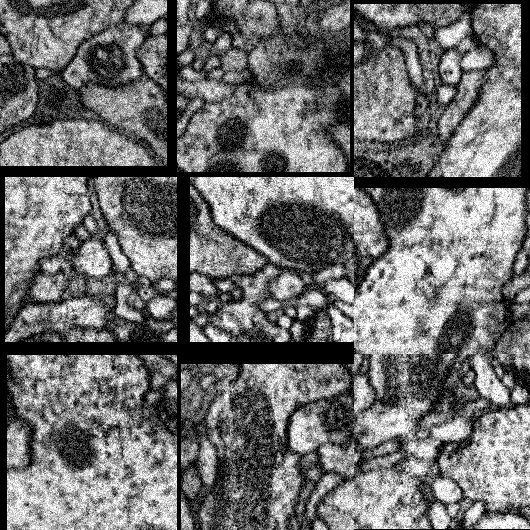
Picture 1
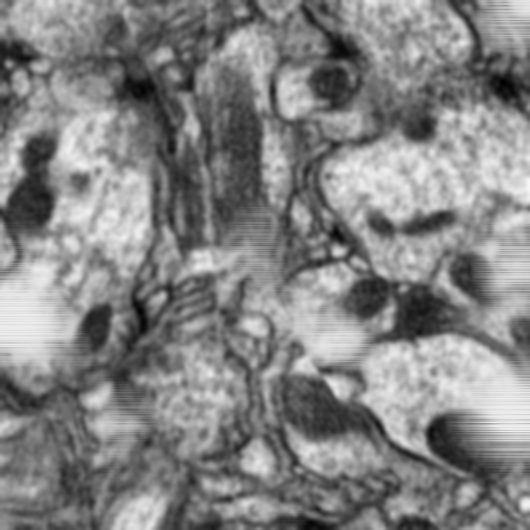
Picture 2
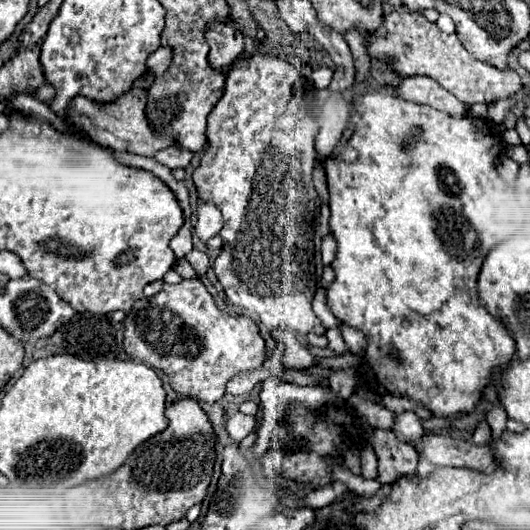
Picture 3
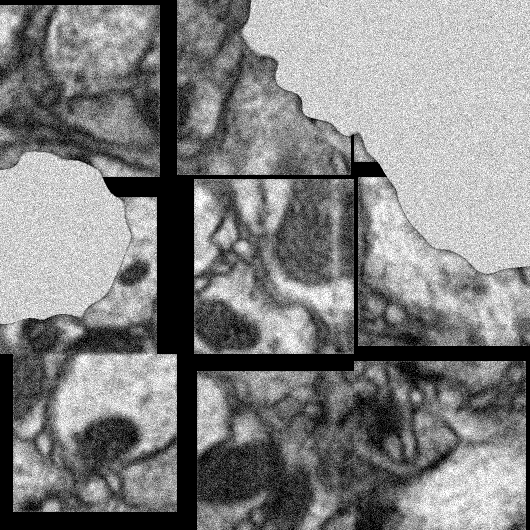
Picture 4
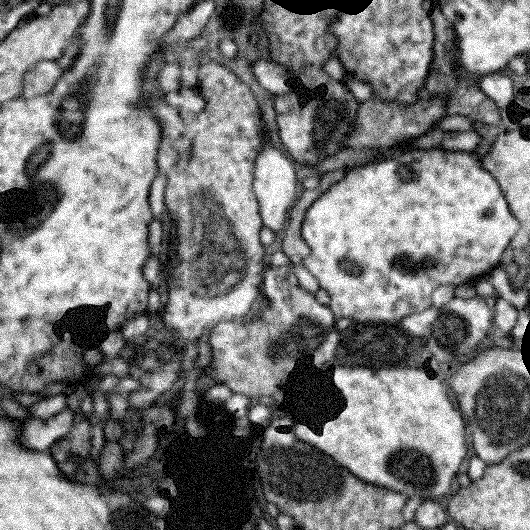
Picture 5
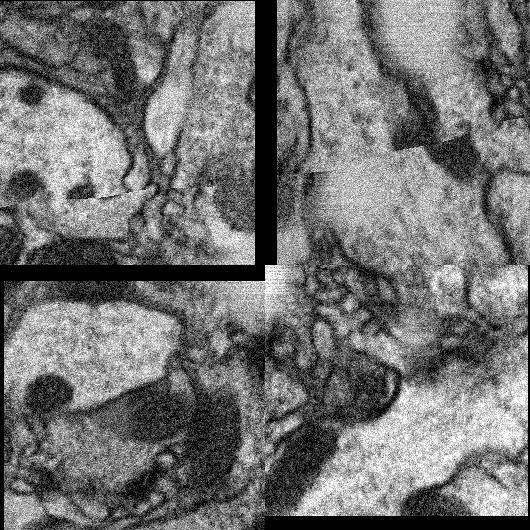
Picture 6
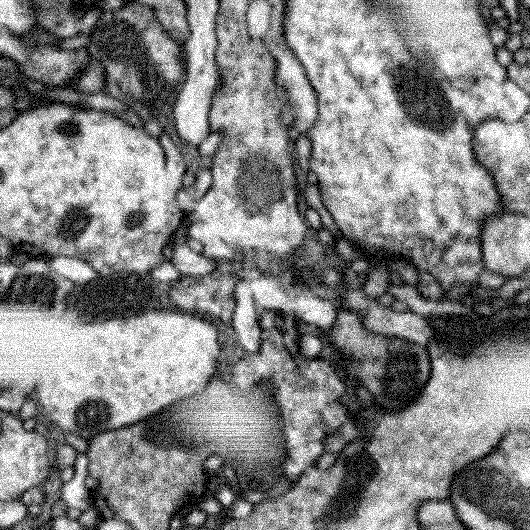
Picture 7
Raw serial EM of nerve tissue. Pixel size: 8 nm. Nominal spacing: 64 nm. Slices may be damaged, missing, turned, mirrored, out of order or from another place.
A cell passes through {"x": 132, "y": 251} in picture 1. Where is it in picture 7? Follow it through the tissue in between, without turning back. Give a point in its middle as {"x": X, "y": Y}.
{"x": 146, "y": 471}

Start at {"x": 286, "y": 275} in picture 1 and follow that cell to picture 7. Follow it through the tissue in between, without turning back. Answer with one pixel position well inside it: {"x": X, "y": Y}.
{"x": 67, "y": 455}

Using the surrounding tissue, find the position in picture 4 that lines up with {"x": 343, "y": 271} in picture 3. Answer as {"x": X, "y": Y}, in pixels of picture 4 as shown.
{"x": 377, "y": 242}

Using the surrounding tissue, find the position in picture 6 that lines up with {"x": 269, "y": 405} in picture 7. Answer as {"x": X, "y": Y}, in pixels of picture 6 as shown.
{"x": 227, "y": 408}

